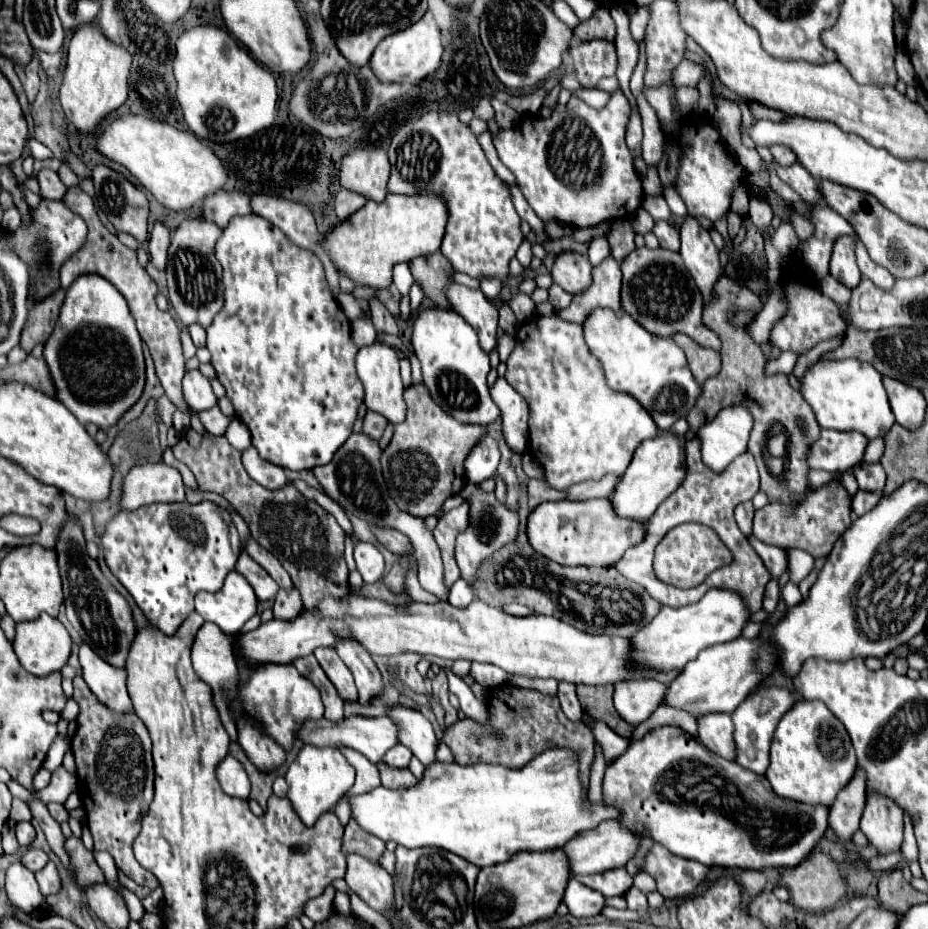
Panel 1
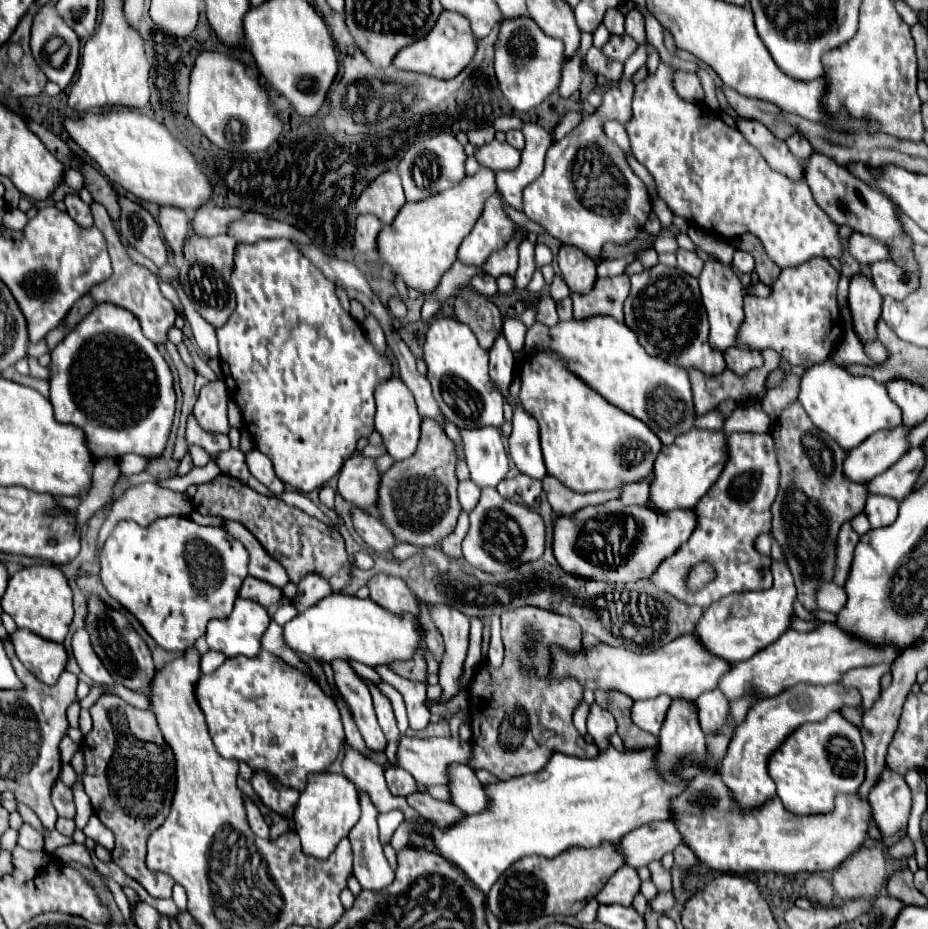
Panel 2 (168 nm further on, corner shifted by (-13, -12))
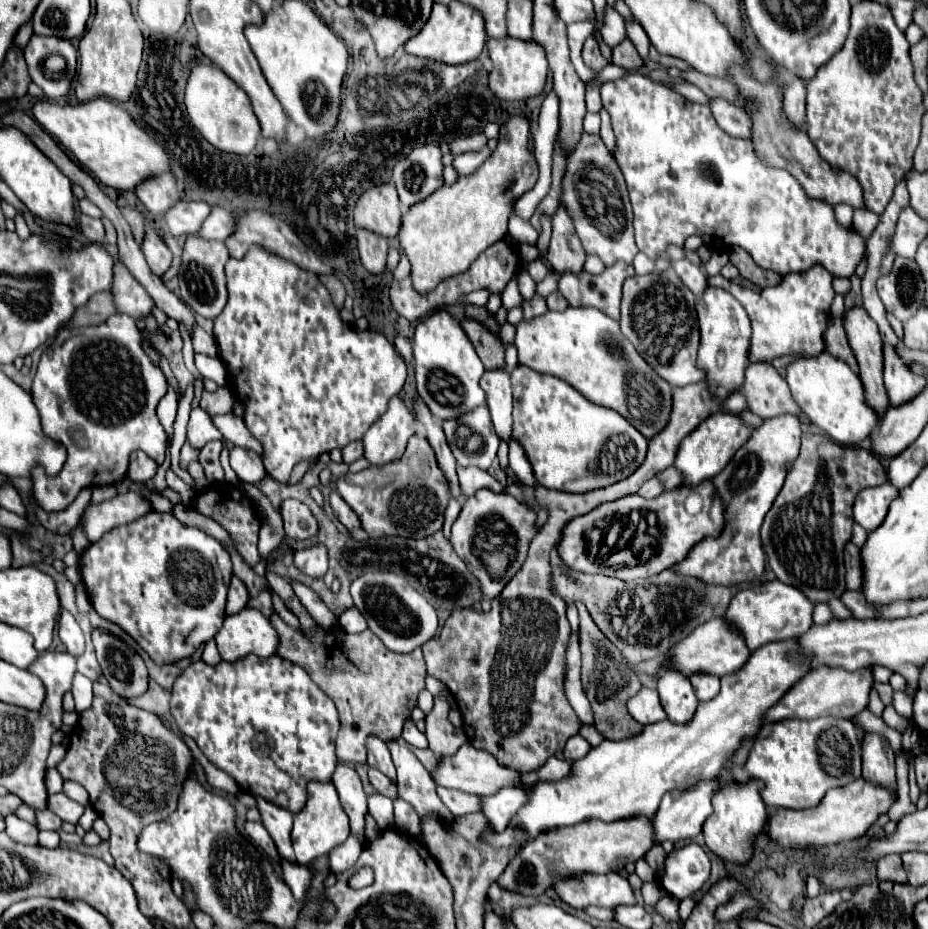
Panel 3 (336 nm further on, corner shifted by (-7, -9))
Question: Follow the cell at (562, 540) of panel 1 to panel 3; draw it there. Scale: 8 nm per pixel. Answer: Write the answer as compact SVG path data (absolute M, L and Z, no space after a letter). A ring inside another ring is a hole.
M702 482L698 488L676 488L672 492L662 492L652 500L630 494L604 502L588 514L572 518L564 526L556 548L562 562L572 570L636 580L670 568L670 564L682 560L702 536L718 536L718 532L722 532L722 502L718 500L714 486ZM690 492L698 492L704 500L700 514L696 516L688 514L684 508L684 500Z

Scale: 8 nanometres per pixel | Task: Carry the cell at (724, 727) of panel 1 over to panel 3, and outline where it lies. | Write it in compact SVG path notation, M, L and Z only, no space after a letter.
M694 676L694 680L690 680L690 682L692 682L694 694L700 702L708 702L720 692L720 678L716 678L716 676Z

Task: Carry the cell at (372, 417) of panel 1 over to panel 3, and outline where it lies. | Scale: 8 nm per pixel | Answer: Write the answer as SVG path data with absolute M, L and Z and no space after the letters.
M354 440L354 442L350 442L348 446L344 446L342 456L344 456L344 462L346 462L346 464L352 464L354 460L362 458L362 456L364 456L364 446L362 446L362 440Z

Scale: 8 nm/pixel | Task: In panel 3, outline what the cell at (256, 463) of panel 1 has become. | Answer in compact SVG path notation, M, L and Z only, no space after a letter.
M232 448L230 450L230 466L232 470L238 474L240 480L244 482L260 482L262 478L266 478L266 468L262 464L262 458L252 452L252 450L244 450L244 448Z

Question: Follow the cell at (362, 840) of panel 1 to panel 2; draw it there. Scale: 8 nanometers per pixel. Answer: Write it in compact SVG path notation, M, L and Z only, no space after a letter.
M388 811L388 813L380 813L378 815L378 827L380 827L380 841L388 843L392 833L396 831L396 827L404 821L404 813L402 811Z

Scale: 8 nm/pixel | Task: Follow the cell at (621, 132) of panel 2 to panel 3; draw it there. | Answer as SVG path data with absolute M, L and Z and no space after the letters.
M588 112L584 118L584 130L590 134L598 134L600 132L600 114Z

